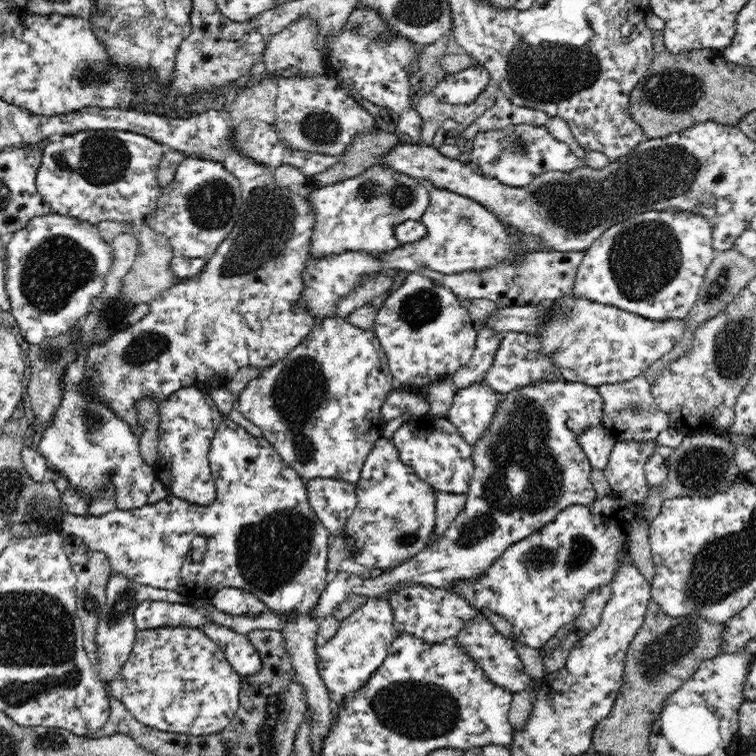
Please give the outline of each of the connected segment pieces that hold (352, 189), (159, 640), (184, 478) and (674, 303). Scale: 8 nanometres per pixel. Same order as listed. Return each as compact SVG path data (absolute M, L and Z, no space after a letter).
M378 165L366 168L354 178L325 187L318 186L307 196L307 201L315 212L310 258L316 261L350 250L367 252L372 257L392 252L394 248L401 246L394 235L394 226L406 220L420 221L420 216L430 204L429 188L430 185L422 180Z
M160 627L137 631L132 652L108 689L138 722L164 732L200 736L220 732L230 724L239 708L243 683L222 649L201 628Z
M193 386L180 389L159 404L159 455L152 465L153 472L170 495L192 504L208 506L216 500L216 485L211 475L208 453L216 428L223 418L208 392Z
M649 210L608 227L583 251L573 292L577 298L614 306L652 321L684 320L698 300L708 266L714 260L712 225L699 214L688 211Z

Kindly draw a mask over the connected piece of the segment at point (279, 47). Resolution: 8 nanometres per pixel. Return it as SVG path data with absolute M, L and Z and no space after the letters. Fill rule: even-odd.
M298 18L296 22L292 22L290 26L286 26L284 30L269 38L258 61L261 60L264 63L264 68L266 68L269 75L283 72L287 66L296 66L304 76L324 75L323 58L320 51L316 50L316 43L317 26L315 22L309 18Z

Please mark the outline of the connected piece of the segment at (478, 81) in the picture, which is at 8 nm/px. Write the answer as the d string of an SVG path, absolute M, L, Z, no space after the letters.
M477 62L462 71L446 74L431 93L446 104L470 104L484 92L491 81L488 70Z

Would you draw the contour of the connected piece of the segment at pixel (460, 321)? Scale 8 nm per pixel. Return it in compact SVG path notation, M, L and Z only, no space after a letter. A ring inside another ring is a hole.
M410 273L398 290L385 296L374 329L396 382L416 387L444 380L466 366L480 330L450 289L419 273Z

